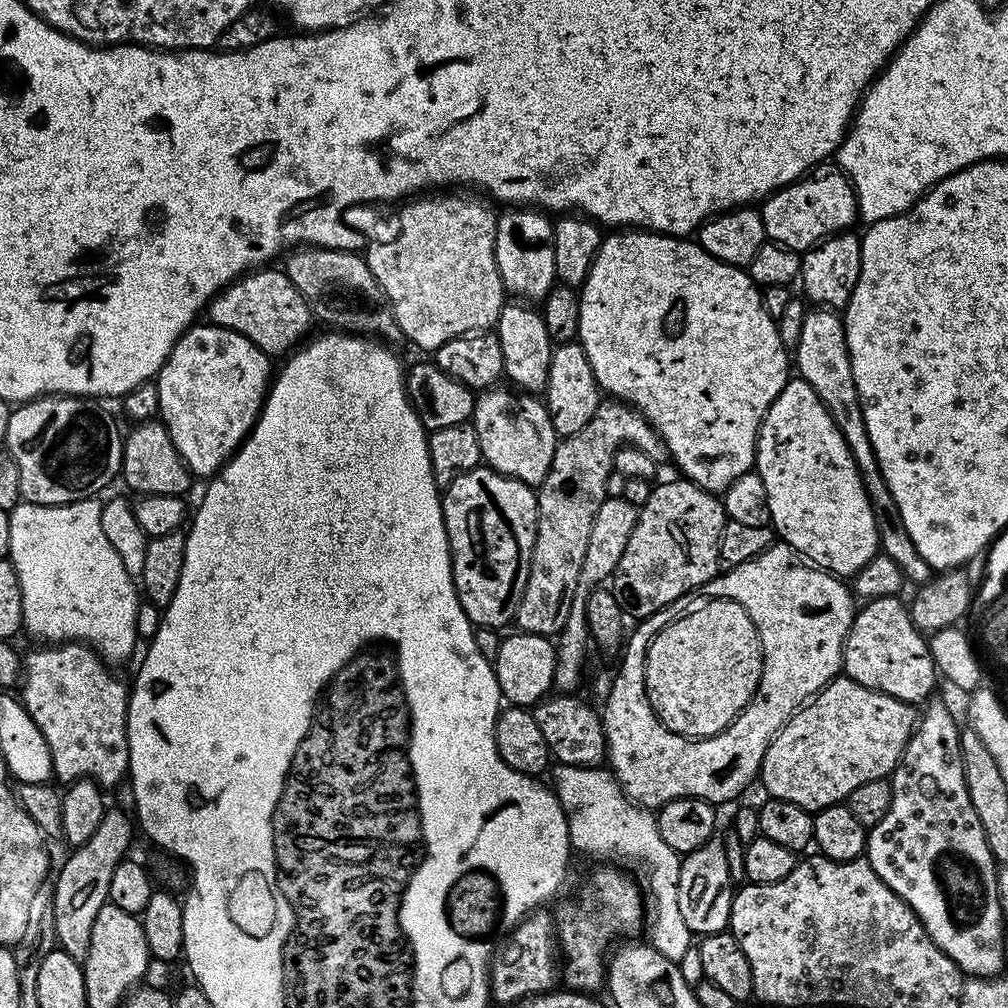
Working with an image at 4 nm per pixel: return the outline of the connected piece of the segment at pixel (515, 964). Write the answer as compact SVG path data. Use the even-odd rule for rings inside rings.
M533 910L523 922L503 937L504 945L495 949L488 969L488 986L493 1001L514 1006L527 996L543 996L558 984L558 941L554 935L554 916L548 910Z

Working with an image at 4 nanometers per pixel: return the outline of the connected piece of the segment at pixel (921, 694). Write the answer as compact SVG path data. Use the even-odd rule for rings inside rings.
M899 595L869 599L863 605L865 608L861 612L859 609L853 615L852 625L844 643L842 672L843 675L870 690L893 696L902 702L916 706L919 705L919 700L927 701L933 695L932 687L935 686L936 680L938 681L938 673L934 658L928 649L928 640L916 629L912 615L908 613L908 604L901 600Z

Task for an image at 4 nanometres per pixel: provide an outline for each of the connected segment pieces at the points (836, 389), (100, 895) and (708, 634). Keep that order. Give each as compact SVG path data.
M821 307L805 311L802 334L799 335L798 346L794 349L794 368L795 371L796 368L800 371L797 372L799 379L805 380L810 390L818 394L830 418L834 418L834 426L838 426L842 438L846 438L846 446L854 458L854 466L858 466L866 498L870 498L870 506L874 510L874 526L878 526L880 539L879 551L889 555L898 564L905 581L912 583L913 580L913 585L919 586L931 580L934 569L928 565L926 558L922 558L922 554L918 554L918 546L914 546L914 541L906 531L906 522L902 522L898 502L894 502L894 494L890 494L890 486L886 486L886 478L882 478L878 454L874 454L874 445L870 443L870 434L866 430L858 386L854 386L854 370L850 366L844 321L835 311Z
M109 807L102 822L98 822L98 830L94 830L94 838L75 845L56 876L56 889L52 892L50 911L54 914L59 951L70 954L70 958L83 962L90 950L90 930L94 930L94 918L98 918L98 910L102 910L102 906L108 903L110 877L129 855L132 828L134 832L134 820L129 813L127 816L126 813Z
M711 599L704 603L682 617L675 617L662 631L655 633L645 656L644 691L651 708L671 732L688 739L716 736L727 728L752 700L764 664L757 628L742 606L728 599Z

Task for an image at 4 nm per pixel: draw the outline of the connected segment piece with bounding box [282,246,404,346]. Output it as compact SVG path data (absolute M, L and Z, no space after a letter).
M297 246L291 249L283 260L282 270L290 278L294 290L302 294L317 321L325 320L333 329L349 334L379 337L381 341L392 346L404 340L402 330L392 313L392 307L388 305L388 299L378 286L374 274L370 274L367 259L359 251Z

